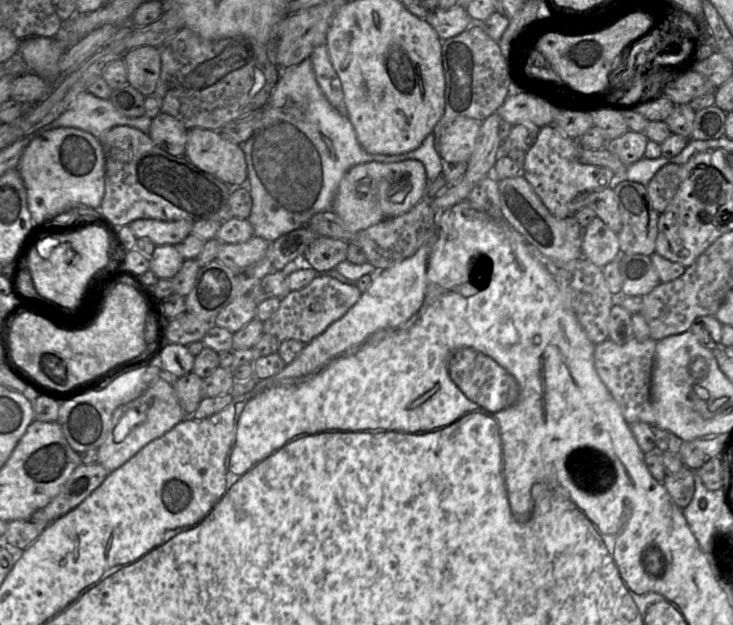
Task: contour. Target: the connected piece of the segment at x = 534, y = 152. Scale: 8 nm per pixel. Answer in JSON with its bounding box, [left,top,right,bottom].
[523,125,614,220]

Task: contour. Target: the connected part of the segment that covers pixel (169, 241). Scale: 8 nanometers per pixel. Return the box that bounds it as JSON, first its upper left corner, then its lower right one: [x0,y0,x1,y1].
[128,219,193,246]

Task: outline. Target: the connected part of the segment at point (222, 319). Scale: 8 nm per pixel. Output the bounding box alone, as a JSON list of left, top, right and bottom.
[213,294,257,333]

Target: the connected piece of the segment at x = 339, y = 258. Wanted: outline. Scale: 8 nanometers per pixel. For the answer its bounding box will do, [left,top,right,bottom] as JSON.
[302,236,348,274]

